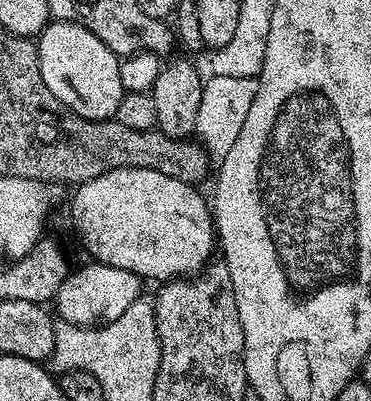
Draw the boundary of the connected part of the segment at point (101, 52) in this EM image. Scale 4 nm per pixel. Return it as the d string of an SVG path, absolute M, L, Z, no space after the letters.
M48 21L47 27L37 35L37 45L41 80L45 80L45 88L49 88L61 104L94 122L114 119L117 104L121 104L125 93L119 71L120 55L76 22Z

